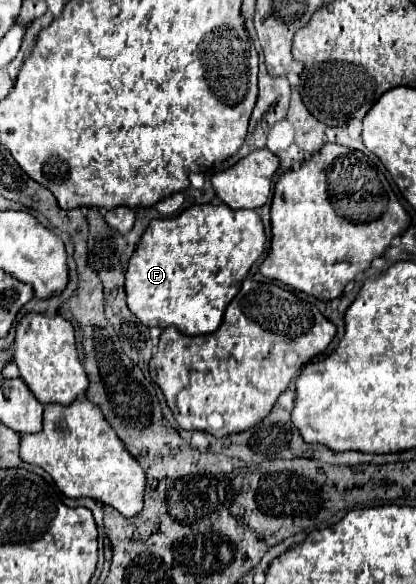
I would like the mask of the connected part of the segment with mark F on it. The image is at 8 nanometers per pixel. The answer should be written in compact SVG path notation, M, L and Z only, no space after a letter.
M197 204L169 218L155 218L149 222L141 236L139 248L129 258L125 274L125 294L129 310L145 326L175 326L187 336L211 334L219 328L227 304L241 290L241 282L247 276L253 262L263 254L267 236L255 210L233 210L225 204Z

